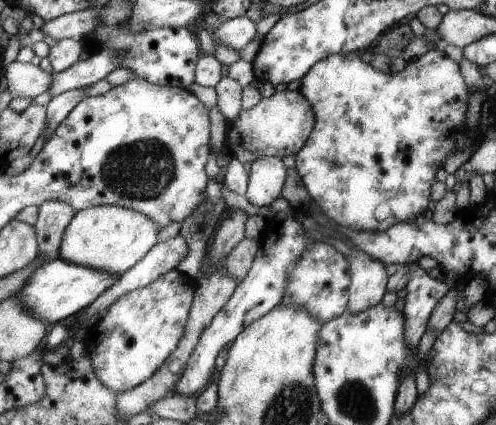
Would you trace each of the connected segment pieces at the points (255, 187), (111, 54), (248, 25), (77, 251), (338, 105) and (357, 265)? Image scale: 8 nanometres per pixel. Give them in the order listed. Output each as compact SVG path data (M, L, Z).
M261 156L250 166L245 196L254 206L266 207L280 197L287 175L284 160L277 156Z
M114 50L94 51L86 60L75 62L70 68L54 73L48 94L55 97L69 90L89 87L104 79L118 66L120 66L120 56Z
M247 15L230 19L222 18L222 24L211 35L214 45L222 44L239 52L255 37L256 24L257 22L252 21Z
M104 205L82 209L76 212L66 227L59 258L119 277L154 247L160 230L156 221L126 207Z
M443 47L436 50L426 51L420 58L407 62L402 71L396 74L390 70L382 72L376 69L370 63L365 63L356 53L333 54L315 62L311 70L302 78L302 84L299 91L303 93L309 101L312 108L315 109L315 126L311 130L311 136L307 143L295 154L296 164L294 168L302 177L305 187L312 198L313 203L326 216L335 220L340 226L352 229L354 231L385 231L387 228L394 227L396 223L408 221L412 223L420 212L426 212L428 202L430 202L430 186L436 180L436 172L444 166L446 158L464 152L468 148L476 148L476 130L472 130L466 124L466 108L468 108L468 86L464 86L464 78L460 74L458 63L454 62Z
M352 244L349 245L353 252L350 257L346 257L351 270L347 311L358 315L367 308L375 307L384 298L388 282L387 266L364 251L353 248Z

